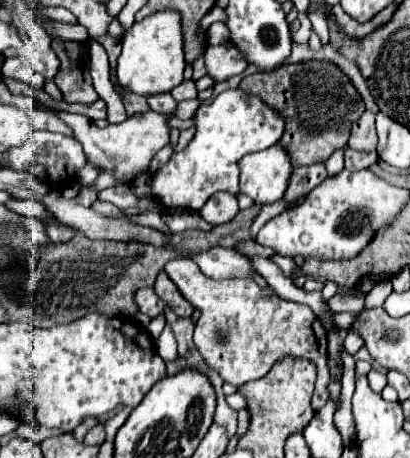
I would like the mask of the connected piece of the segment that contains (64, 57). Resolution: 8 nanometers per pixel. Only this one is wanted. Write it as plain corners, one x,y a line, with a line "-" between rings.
52,42
52,48
60,60
60,70
54,76
56,86
62,90
66,102
92,104
98,94
88,74
88,46
82,42

